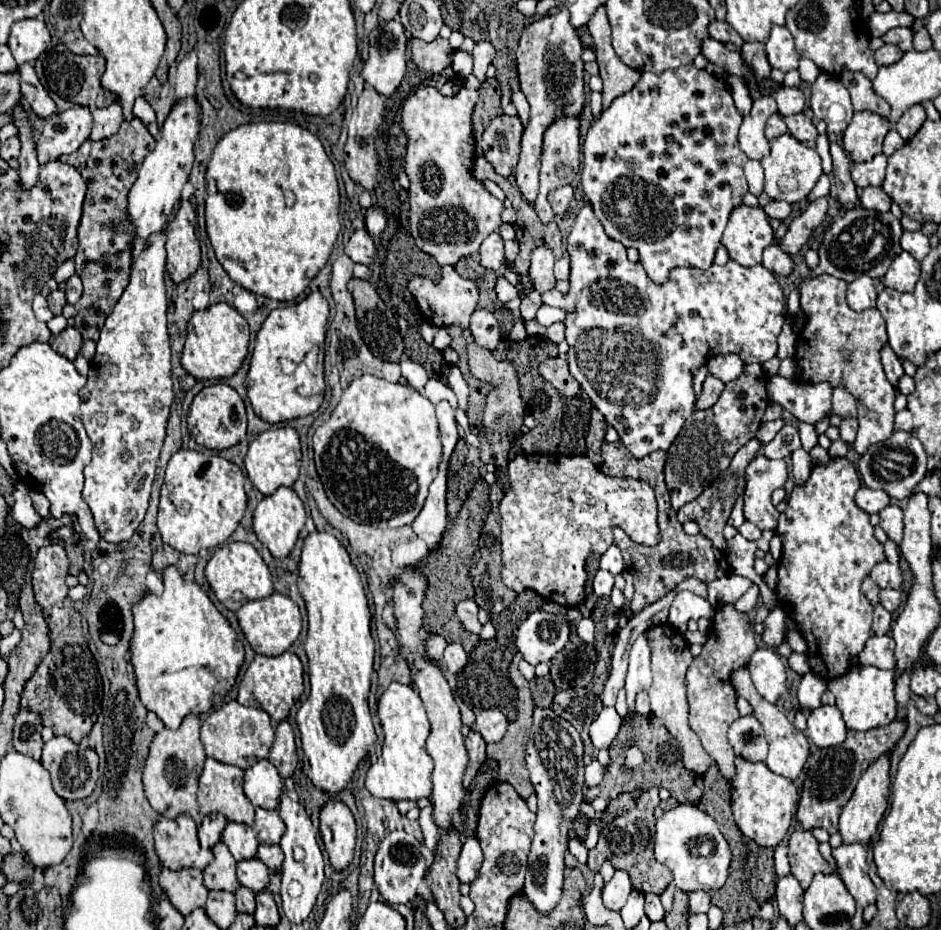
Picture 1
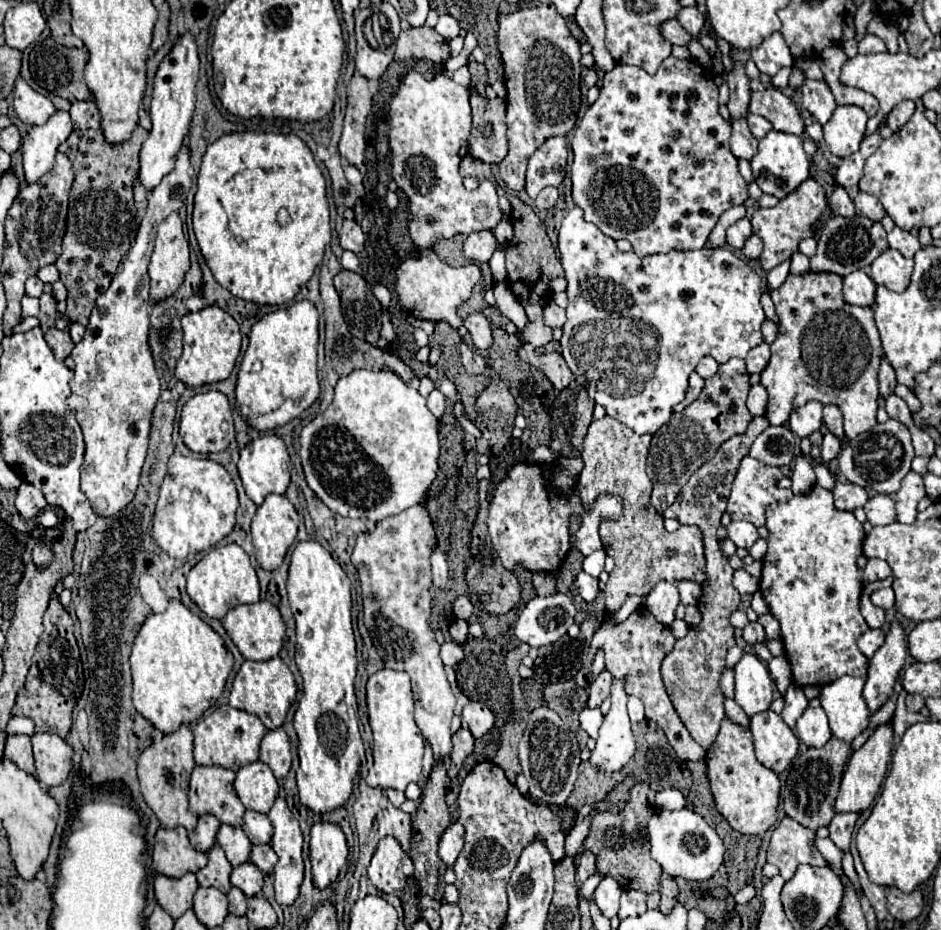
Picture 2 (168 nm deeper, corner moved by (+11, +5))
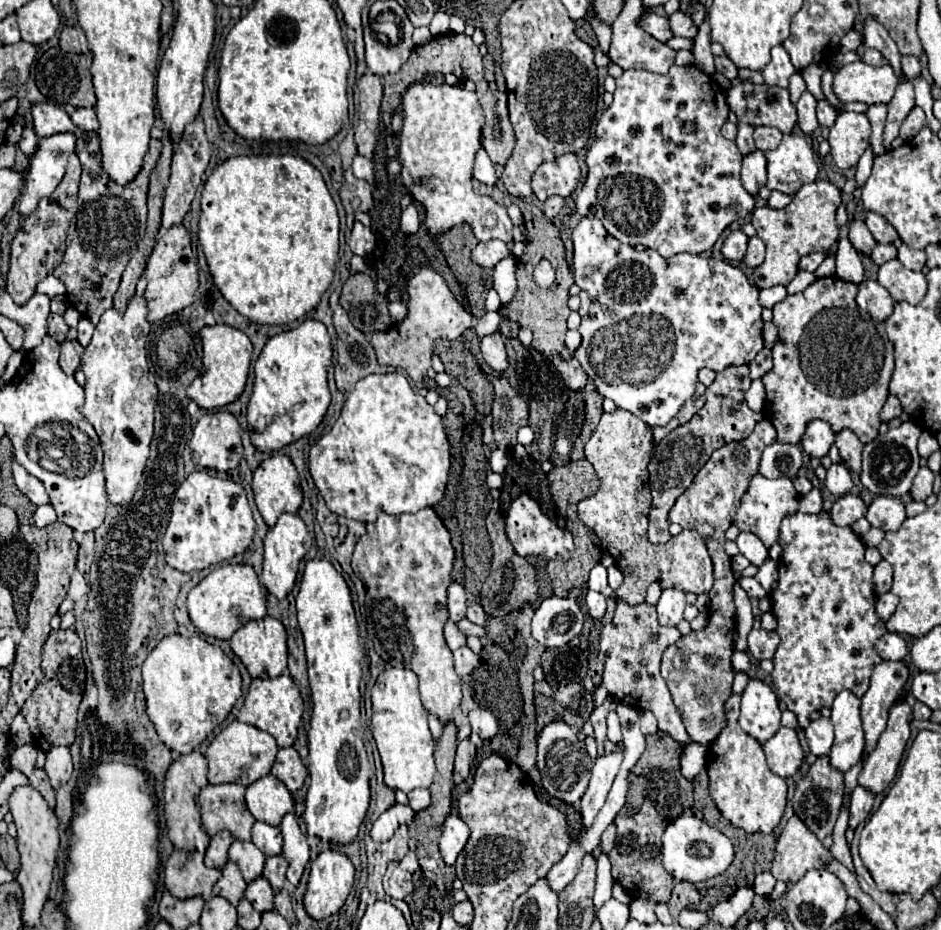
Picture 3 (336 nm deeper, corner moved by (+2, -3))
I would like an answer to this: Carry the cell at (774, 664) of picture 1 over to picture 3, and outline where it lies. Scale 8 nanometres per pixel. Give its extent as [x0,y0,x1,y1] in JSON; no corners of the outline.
[740,680,780,744]

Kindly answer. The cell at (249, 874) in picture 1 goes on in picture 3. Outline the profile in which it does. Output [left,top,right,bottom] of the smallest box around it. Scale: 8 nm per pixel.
[246,878,274,912]

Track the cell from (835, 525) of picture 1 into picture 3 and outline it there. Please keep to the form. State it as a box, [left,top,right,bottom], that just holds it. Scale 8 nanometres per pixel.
[770,512,886,730]

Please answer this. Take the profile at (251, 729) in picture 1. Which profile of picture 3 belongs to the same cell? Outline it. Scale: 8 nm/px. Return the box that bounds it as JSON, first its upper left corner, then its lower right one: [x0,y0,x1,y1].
[204,720,278,786]

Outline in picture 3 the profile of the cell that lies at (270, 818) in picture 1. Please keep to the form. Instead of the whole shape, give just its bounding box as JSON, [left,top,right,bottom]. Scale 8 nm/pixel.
[252,822,282,856]

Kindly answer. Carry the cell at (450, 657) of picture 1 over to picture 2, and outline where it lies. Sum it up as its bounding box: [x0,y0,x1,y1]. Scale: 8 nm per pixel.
[441,640,463,666]

